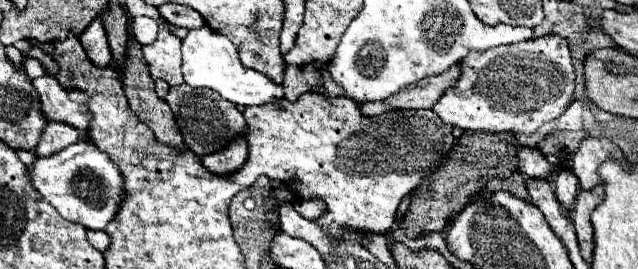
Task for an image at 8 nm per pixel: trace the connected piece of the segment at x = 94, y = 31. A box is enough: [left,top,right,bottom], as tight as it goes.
[79,16,113,66]

